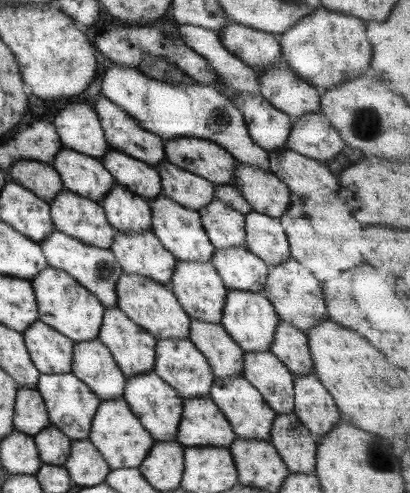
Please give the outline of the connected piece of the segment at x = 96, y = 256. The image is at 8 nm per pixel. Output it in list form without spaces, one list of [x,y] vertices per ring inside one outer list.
[[[55,229],[40,241],[39,247],[49,267],[64,271],[67,275],[70,275],[78,285],[95,296],[104,308],[116,307],[116,283],[122,269],[118,266],[115,256],[109,250],[91,247],[70,238],[68,235],[63,235],[63,233]]]

